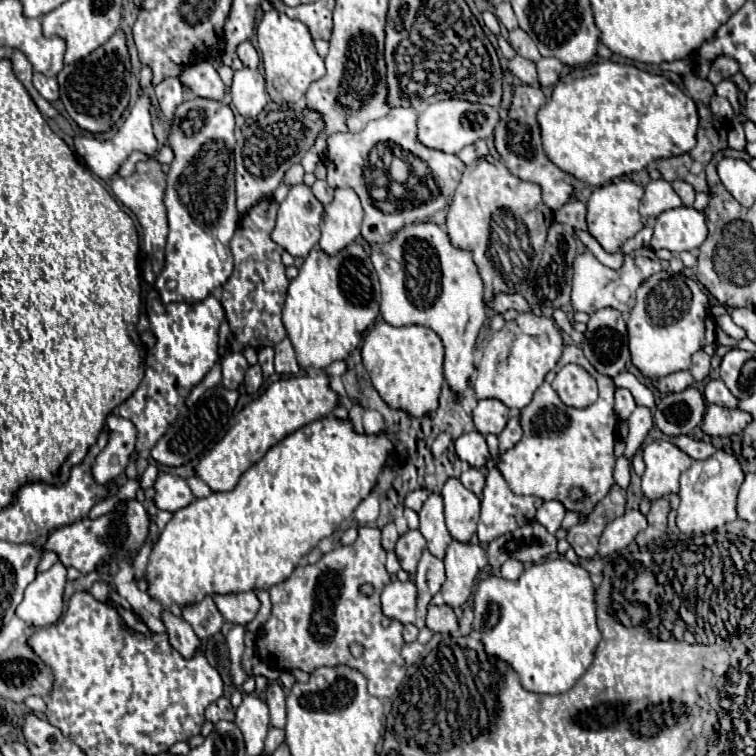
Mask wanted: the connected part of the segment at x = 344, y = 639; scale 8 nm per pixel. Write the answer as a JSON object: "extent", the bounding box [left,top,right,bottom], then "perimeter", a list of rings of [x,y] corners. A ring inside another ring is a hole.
{"extent":[256,527,406,699],"perimeter":[[[358,527],[358,535],[360,537],[352,545],[324,553],[314,565],[296,567],[292,577],[270,589],[272,615],[256,639],[256,653],[262,663],[278,671],[302,669],[312,673],[318,667],[348,665],[366,677],[370,695],[386,699],[406,677],[406,663],[400,655],[404,645],[402,623],[392,619],[388,627],[382,625],[380,593],[390,583],[390,575],[384,567],[386,551],[380,542],[381,530]],[[362,583],[374,587],[372,597],[360,595],[358,589]],[[354,641],[364,645],[364,655],[360,659],[350,655],[348,645]]]}

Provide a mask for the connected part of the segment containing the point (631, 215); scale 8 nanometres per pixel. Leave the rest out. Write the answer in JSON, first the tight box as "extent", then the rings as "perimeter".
{"extent":[586,179,644,253],"perimeter":[[[614,179],[612,183],[592,191],[592,195],[586,203],[588,205],[588,215],[586,215],[588,233],[602,245],[602,249],[606,253],[618,253],[622,243],[630,237],[634,237],[644,227],[644,219],[638,211],[642,193],[644,193],[644,189],[630,179]]]}

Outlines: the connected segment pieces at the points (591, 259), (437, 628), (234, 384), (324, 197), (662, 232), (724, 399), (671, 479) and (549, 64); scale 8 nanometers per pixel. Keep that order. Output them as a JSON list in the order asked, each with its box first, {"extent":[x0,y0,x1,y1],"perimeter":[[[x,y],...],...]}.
[{"extent":[572,251,668,313],"perimeter":[[[590,251],[582,253],[576,257],[574,263],[574,279],[572,279],[572,307],[574,311],[584,311],[584,313],[594,313],[604,307],[618,309],[620,313],[628,313],[634,303],[636,303],[636,287],[640,287],[650,275],[668,269],[666,261],[642,257],[636,253],[628,253],[622,269],[614,271],[604,267]]]},{"extent":[426,605,458,633],"perimeter":[[[440,605],[440,607],[428,607],[428,615],[426,615],[426,627],[434,633],[454,633],[458,629],[458,619],[452,611],[452,607],[448,605]]]},{"extent":[222,353,248,389],"perimeter":[[[242,353],[226,355],[222,361],[222,385],[226,389],[238,389],[244,381],[244,373],[248,369],[248,363]]]},{"extent":[312,181,334,205],"perimeter":[[[316,181],[316,183],[312,185],[312,193],[314,193],[314,197],[316,197],[322,205],[328,205],[328,203],[332,201],[332,197],[334,197],[334,189],[328,187],[326,181]]]},{"extent":[650,205,708,253],"perimeter":[[[682,205],[662,213],[656,219],[650,247],[654,251],[668,249],[672,253],[694,251],[704,243],[706,235],[708,235],[708,227],[704,213]]]},{"extent":[704,379,738,409],"perimeter":[[[712,379],[712,381],[706,383],[704,401],[714,403],[714,405],[722,405],[722,407],[728,407],[728,409],[738,407],[738,399],[728,391],[728,387],[720,379]]]},{"extent":[642,441,692,501],"perimeter":[[[652,441],[644,447],[644,463],[642,493],[656,501],[678,491],[680,473],[692,465],[692,459],[670,441]]]},{"extent":[536,59,562,93],"perimeter":[[[540,59],[536,63],[536,69],[538,69],[538,81],[540,81],[540,87],[548,93],[556,81],[560,79],[560,73],[562,73],[562,63],[558,59]]]}]

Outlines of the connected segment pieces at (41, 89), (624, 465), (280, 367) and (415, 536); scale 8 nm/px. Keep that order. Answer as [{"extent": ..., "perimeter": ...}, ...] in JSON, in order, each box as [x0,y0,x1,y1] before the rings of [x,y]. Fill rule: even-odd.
[{"extent":[32,73,58,103],"perimeter":[[[34,73],[32,83],[34,83],[34,87],[38,89],[38,93],[40,93],[46,101],[54,103],[54,101],[58,99],[58,83],[56,83],[56,79],[44,77],[44,75],[40,75],[40,73]]]},{"extent":[614,456,630,490],"perimeter":[[[621,456],[616,460],[614,469],[614,479],[616,484],[626,490],[630,483],[630,460]]]},{"extent":[274,339,300,375],"perimeter":[[[288,339],[280,341],[276,347],[274,347],[274,369],[278,375],[298,375],[300,373],[300,365],[296,361],[296,355],[294,355],[294,349],[292,349],[292,343]]]},{"extent":[396,531,426,577],"perimeter":[[[408,531],[404,533],[398,543],[396,543],[396,555],[398,555],[398,561],[402,565],[402,569],[414,577],[416,575],[416,563],[420,561],[420,555],[426,547],[426,539],[422,537],[420,531]]]}]

